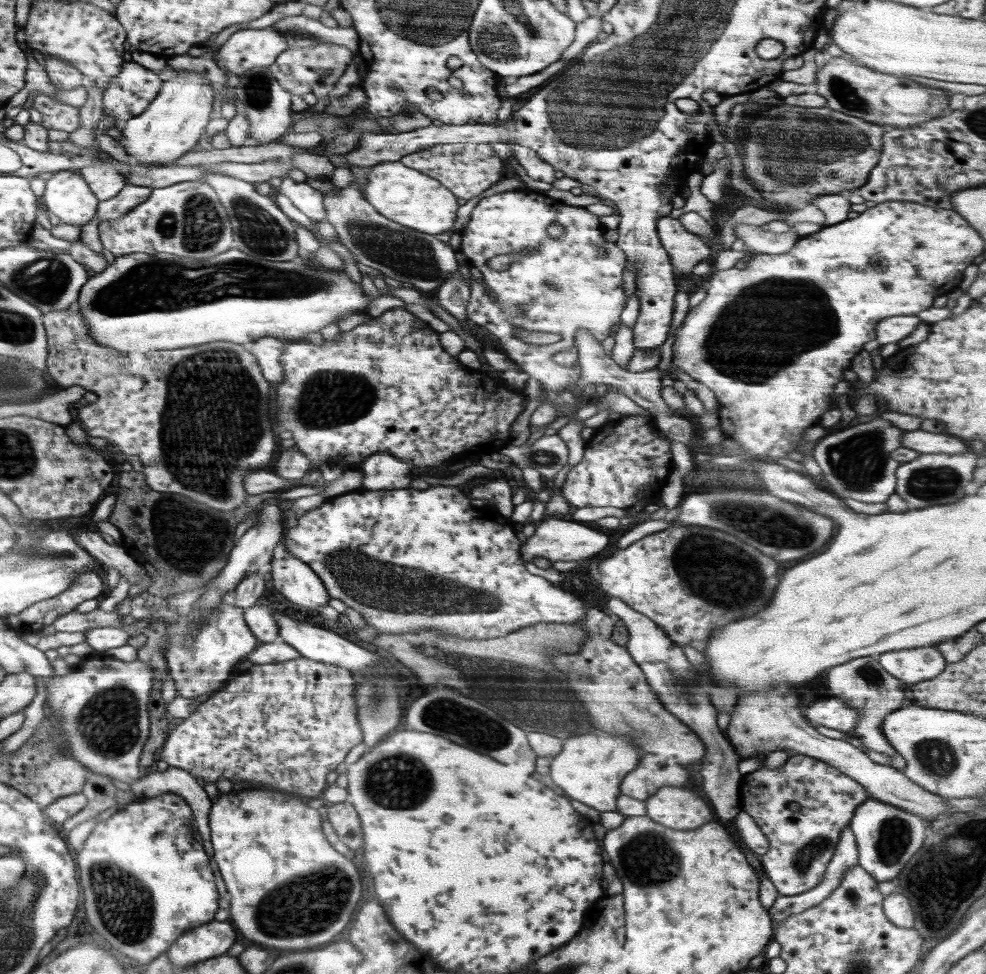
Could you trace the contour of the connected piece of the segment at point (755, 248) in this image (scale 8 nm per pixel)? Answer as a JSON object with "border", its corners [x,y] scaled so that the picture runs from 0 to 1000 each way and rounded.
{"border":[[[747,230],[744,234],[746,244],[766,261],[788,262],[802,257],[812,242],[805,238],[784,239],[763,230]]]}

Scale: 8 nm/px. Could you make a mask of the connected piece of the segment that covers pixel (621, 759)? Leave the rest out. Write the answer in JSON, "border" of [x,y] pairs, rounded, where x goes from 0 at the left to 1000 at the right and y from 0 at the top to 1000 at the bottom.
{"border":[[[580,756],[572,762],[572,768],[566,776],[560,779],[558,785],[558,799],[564,807],[568,807],[578,819],[606,832],[609,835],[623,833],[629,803],[631,799],[641,793],[649,780],[647,766],[639,762],[637,756],[617,756],[619,760],[604,760],[604,756]]]}

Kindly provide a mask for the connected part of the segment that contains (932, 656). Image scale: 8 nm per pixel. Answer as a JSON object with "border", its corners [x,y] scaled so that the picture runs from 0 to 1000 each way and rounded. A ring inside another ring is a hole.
{"border":[[[943,663],[943,665],[925,665],[917,669],[899,669],[897,674],[892,674],[892,682],[905,694],[921,702],[929,702],[951,694],[957,688],[959,678],[947,663]]]}

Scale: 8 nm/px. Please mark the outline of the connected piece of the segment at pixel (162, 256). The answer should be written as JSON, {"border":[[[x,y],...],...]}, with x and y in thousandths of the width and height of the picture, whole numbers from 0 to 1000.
{"border":[[[233,254],[233,257],[207,267],[185,265],[170,260],[162,260],[160,262],[154,260],[132,260],[120,263],[117,265],[117,270],[109,273],[104,279],[95,281],[93,286],[85,292],[77,313],[83,321],[82,325],[90,335],[91,345],[101,355],[115,357],[117,360],[133,364],[137,362],[146,363],[155,359],[174,359],[176,357],[199,355],[219,349],[229,349],[252,355],[257,349],[266,347],[268,344],[288,347],[288,349],[306,350],[310,349],[314,341],[323,341],[329,335],[333,335],[333,333],[342,333],[347,324],[361,321],[366,322],[367,320],[372,321],[373,313],[378,307],[378,305],[368,302],[365,290],[355,289],[355,285],[348,278],[333,278],[333,276],[327,276],[327,273],[317,273],[317,271],[303,266],[292,269],[267,268],[245,261],[241,255]]]}

